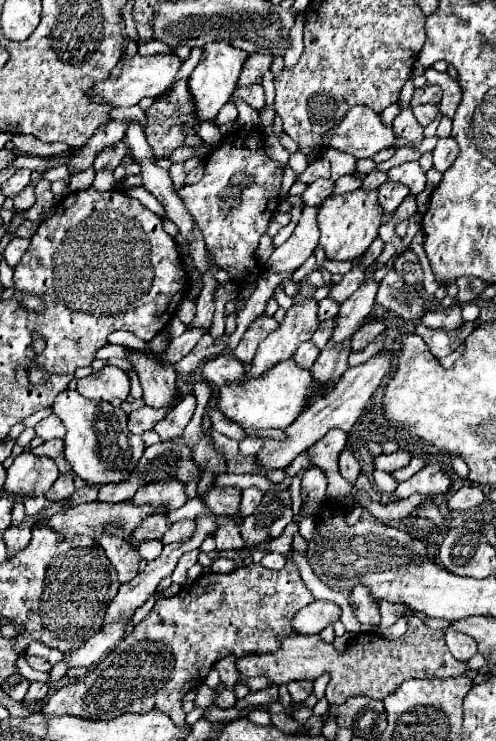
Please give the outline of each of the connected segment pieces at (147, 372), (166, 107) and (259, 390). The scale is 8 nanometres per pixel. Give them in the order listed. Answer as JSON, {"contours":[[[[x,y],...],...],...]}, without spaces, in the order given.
{"contours":[[[[131,353],[129,361],[135,365],[135,373],[141,381],[145,405],[159,409],[177,403],[179,389],[177,389],[177,375],[173,367],[161,367],[155,355],[145,357],[145,355]]],[[[187,81],[175,83],[175,89],[167,97],[157,97],[155,103],[145,111],[147,115],[147,143],[157,159],[169,157],[171,151],[183,145],[181,125],[195,127],[193,103],[189,103]]],[[[219,355],[215,359],[205,361],[203,365],[203,379],[211,383],[213,389],[219,391],[217,409],[223,415],[243,429],[285,429],[289,427],[307,407],[309,407],[309,389],[313,387],[313,375],[309,369],[303,369],[295,363],[295,359],[287,359],[275,365],[259,379],[243,381],[245,367],[241,361]]]]}

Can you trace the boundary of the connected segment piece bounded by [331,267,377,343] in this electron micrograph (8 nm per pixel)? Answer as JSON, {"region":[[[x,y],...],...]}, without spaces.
{"region":[[[373,267],[367,269],[369,279],[341,305],[339,315],[337,315],[337,327],[331,335],[335,343],[343,343],[351,339],[351,335],[361,327],[363,319],[369,315],[369,311],[375,305],[375,293],[377,293],[377,283],[373,281]]]}

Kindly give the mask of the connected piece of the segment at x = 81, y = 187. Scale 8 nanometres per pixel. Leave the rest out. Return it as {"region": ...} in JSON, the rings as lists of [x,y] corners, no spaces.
{"region":[[[91,167],[85,169],[85,171],[77,171],[77,173],[73,173],[73,175],[71,175],[71,183],[69,183],[71,193],[77,193],[77,191],[85,191],[85,189],[89,189],[91,183],[93,183],[93,175],[95,175],[95,171],[93,171]]]}

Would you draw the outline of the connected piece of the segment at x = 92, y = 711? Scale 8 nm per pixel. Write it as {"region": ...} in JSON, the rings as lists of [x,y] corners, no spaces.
{"region":[[[287,561],[281,571],[265,569],[255,563],[249,567],[237,567],[231,573],[203,573],[197,577],[187,589],[181,589],[173,597],[157,599],[151,613],[129,631],[117,647],[99,661],[91,673],[75,683],[61,687],[55,695],[49,697],[45,709],[41,711],[45,717],[53,715],[73,715],[93,721],[105,721],[113,717],[121,717],[125,713],[141,713],[159,709],[167,713],[177,725],[185,725],[185,711],[181,707],[183,695],[195,691],[219,661],[219,657],[243,655],[243,651],[269,653],[279,647],[281,635],[291,635],[291,619],[293,615],[313,603],[311,591],[305,587],[295,561]]]}

